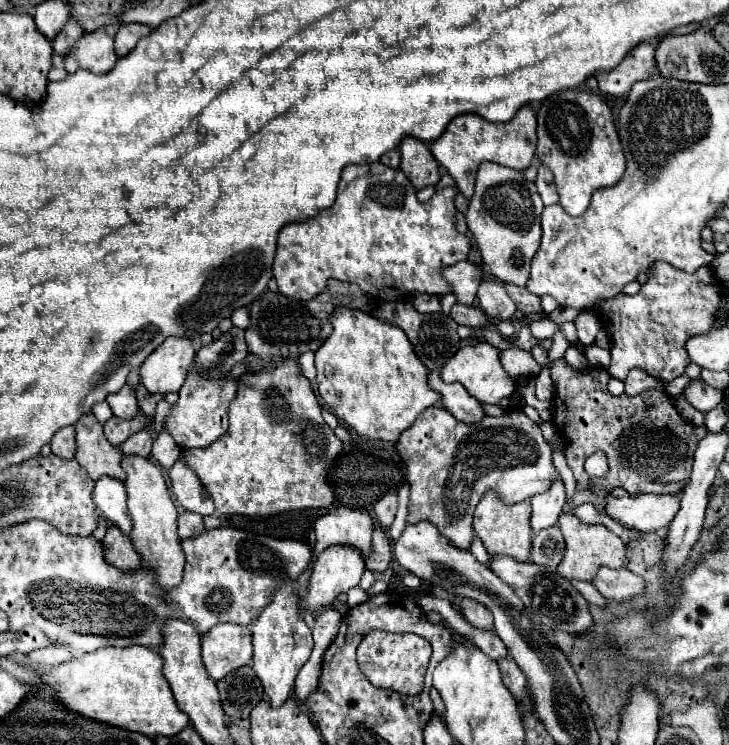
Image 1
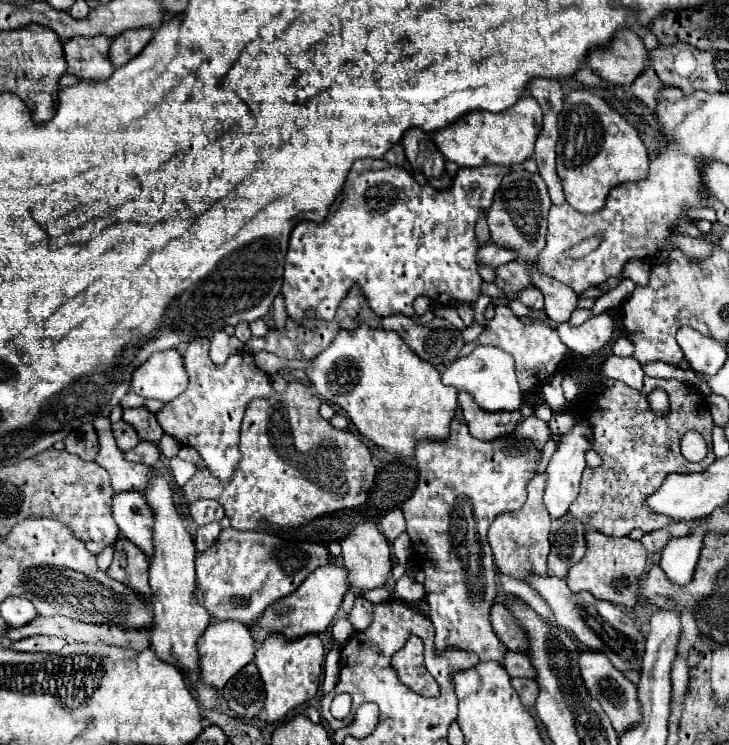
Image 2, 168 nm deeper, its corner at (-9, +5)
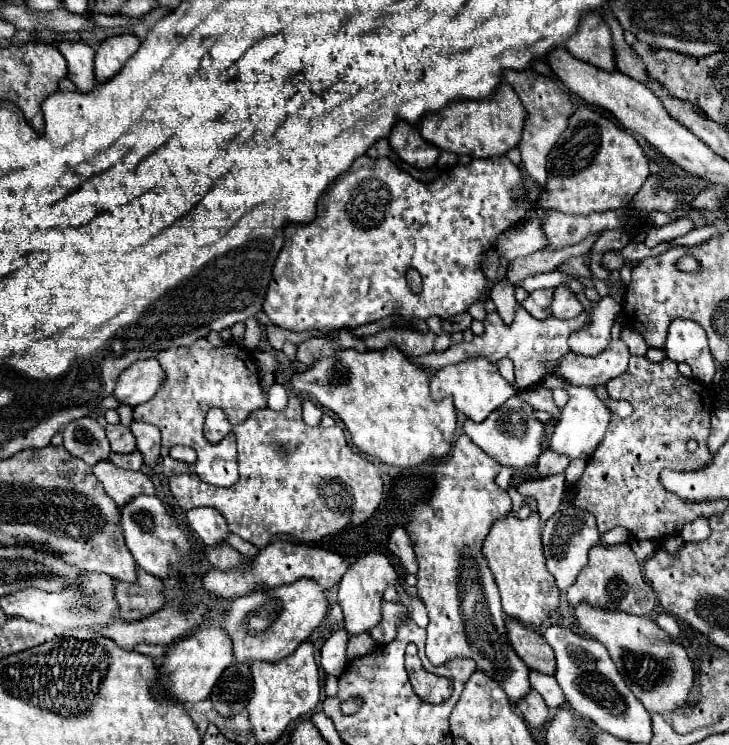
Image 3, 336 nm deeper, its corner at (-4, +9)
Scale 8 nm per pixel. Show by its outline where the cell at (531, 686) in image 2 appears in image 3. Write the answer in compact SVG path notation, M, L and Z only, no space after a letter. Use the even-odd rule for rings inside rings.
M532 690L528 696L524 696L524 700L520 700L516 704L516 710L522 714L522 718L532 728L542 728L550 720L550 710L544 704L544 700L540 698L540 694L536 694L536 690Z

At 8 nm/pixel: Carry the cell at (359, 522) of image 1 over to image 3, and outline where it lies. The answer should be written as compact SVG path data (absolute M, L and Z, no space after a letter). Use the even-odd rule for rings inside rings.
M368 550L366 556L358 558L342 576L338 586L338 604L344 612L344 630L350 636L370 632L374 626L382 622L382 596L388 586L400 584L400 574L390 566L388 558L376 550Z

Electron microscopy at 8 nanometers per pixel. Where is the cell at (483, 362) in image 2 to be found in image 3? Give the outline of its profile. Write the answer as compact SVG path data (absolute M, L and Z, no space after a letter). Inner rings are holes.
M468 358L468 360L462 360L452 366L444 366L438 372L434 372L430 378L430 394L438 402L446 396L452 396L454 408L460 414L464 414L466 418L470 418L474 422L482 422L488 418L488 414L492 410L500 408L516 392L514 392L512 384L500 376L496 364L488 362L486 358Z

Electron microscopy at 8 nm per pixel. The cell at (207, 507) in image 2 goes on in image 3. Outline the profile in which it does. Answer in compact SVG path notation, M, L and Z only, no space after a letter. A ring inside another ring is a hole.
M192 508L188 510L188 524L190 528L202 538L206 546L220 546L228 544L230 530L226 520L214 508Z

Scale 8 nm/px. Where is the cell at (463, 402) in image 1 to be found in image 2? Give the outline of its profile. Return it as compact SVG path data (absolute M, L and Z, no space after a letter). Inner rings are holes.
M459 392L459 406L463 412L463 420L469 424L469 430L475 438L493 440L503 434L511 434L515 424L523 418L517 410L515 412L501 412L501 414L485 414L469 394Z

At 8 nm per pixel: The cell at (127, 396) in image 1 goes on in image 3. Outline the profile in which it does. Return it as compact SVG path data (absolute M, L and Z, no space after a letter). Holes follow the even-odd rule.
M132 422L132 434L136 436L136 448L144 458L144 464L158 466L160 462L160 430L152 424Z

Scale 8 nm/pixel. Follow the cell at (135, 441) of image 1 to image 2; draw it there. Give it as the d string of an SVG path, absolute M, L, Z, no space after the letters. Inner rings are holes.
M141 440L133 450L125 452L125 458L131 462L141 462L147 466L153 466L159 460L159 448L153 442L145 442Z

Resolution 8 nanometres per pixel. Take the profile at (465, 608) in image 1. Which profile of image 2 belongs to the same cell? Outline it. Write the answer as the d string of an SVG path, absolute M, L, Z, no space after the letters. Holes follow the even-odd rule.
M495 602L491 606L491 626L509 650L517 650L523 654L527 652L527 638L523 630L517 626L517 620L511 618L511 612L501 602Z

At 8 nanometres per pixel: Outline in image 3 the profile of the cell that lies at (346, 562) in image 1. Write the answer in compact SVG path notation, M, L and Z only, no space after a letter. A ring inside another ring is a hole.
M302 578L300 582L288 586L236 598L220 628L232 640L236 662L280 662L282 658L292 654L298 644L302 644L322 624L326 614L328 600L324 596L324 590L316 582Z

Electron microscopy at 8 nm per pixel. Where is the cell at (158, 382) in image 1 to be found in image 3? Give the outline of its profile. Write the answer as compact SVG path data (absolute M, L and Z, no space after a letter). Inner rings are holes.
M138 360L128 370L118 376L114 398L120 404L138 406L148 402L156 390L164 384L164 370L160 368L158 360Z

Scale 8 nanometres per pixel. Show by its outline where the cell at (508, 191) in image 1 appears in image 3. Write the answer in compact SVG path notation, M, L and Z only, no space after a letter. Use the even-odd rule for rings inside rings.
M564 286L554 288L552 316L562 318L562 320L570 320L570 318L576 318L578 314L582 314L582 310L584 310L584 306L576 300L576 296L568 288L564 288Z

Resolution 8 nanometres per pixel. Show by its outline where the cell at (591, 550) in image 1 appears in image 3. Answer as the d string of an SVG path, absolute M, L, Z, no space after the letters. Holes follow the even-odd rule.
M628 544L596 546L590 550L588 566L578 574L576 582L566 592L568 608L576 608L580 602L602 610L620 610L636 616L648 616L656 608L656 594L652 586L642 578L640 564Z

